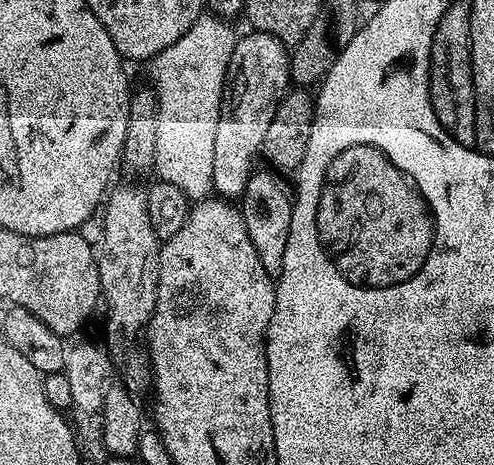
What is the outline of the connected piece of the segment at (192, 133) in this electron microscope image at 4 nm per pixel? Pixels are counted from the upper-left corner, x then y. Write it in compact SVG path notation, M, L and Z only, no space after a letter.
M199 16L177 43L165 47L149 65L150 84L159 101L154 172L158 180L181 187L192 202L210 198L213 193L213 138L217 136L227 68L237 40L237 33L227 25L221 17Z

